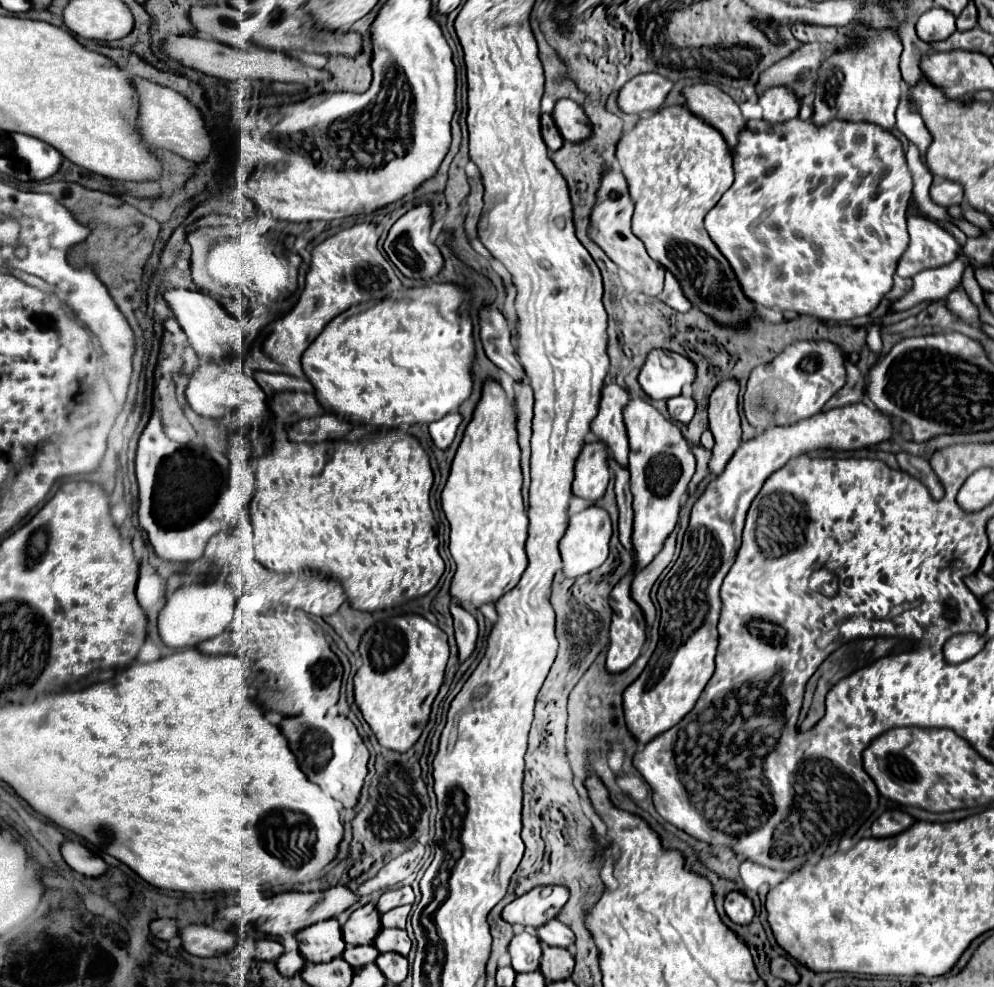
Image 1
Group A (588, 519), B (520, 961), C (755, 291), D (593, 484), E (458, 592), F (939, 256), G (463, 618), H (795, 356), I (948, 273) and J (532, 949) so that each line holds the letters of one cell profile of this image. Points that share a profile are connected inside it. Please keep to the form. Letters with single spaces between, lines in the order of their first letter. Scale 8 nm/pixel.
A
B J
C
D
E
F
G
H
I

